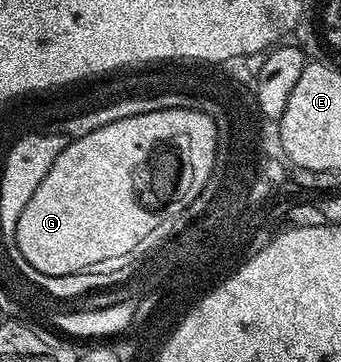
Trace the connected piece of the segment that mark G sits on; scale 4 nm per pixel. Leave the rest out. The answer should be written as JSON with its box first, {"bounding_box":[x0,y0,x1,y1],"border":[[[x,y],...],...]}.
{"bounding_box":[16,109,216,276],"border":[[[196,109],[153,110],[150,113],[135,114],[134,117],[120,118],[106,126],[98,126],[98,130],[93,130],[90,134],[70,142],[62,150],[62,154],[58,154],[58,158],[54,158],[54,166],[50,166],[50,174],[46,174],[46,178],[42,178],[38,190],[34,190],[30,202],[22,210],[22,218],[18,218],[16,230],[18,250],[22,250],[22,254],[30,261],[30,266],[35,266],[40,271],[41,276],[75,276],[78,272],[96,270],[101,266],[123,261],[125,258],[131,257],[141,246],[147,245],[165,225],[180,216],[198,198],[203,187],[206,186],[206,182],[212,177],[212,171],[216,165],[216,154],[215,122],[211,116],[200,113]]]}

